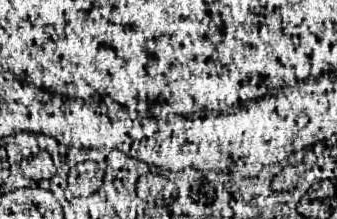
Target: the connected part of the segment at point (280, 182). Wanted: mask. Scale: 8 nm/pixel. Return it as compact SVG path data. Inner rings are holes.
M288 165L288 167L280 169L280 173L272 179L272 189L288 191L288 189L292 189L296 185L296 181L298 181L298 171L296 171L296 167Z

